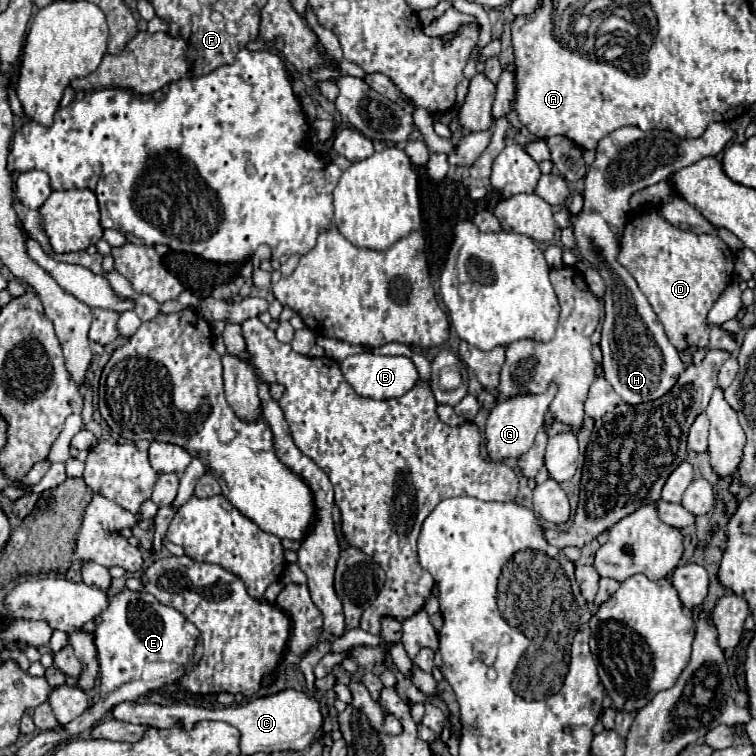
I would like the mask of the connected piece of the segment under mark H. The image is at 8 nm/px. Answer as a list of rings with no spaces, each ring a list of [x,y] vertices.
[[[722,122],[710,124],[696,140],[684,140],[664,130],[644,132],[636,126],[626,126],[598,142],[596,160],[588,166],[588,174],[584,178],[584,208],[580,214],[570,214],[570,226],[574,230],[580,256],[600,272],[606,284],[602,298],[606,312],[600,342],[604,354],[602,368],[604,378],[626,404],[636,406],[640,402],[662,398],[686,368],[636,280],[616,260],[620,252],[620,238],[628,222],[630,196],[660,180],[668,180],[672,172],[690,166],[704,156],[716,156],[724,150],[732,136],[732,128]]]

